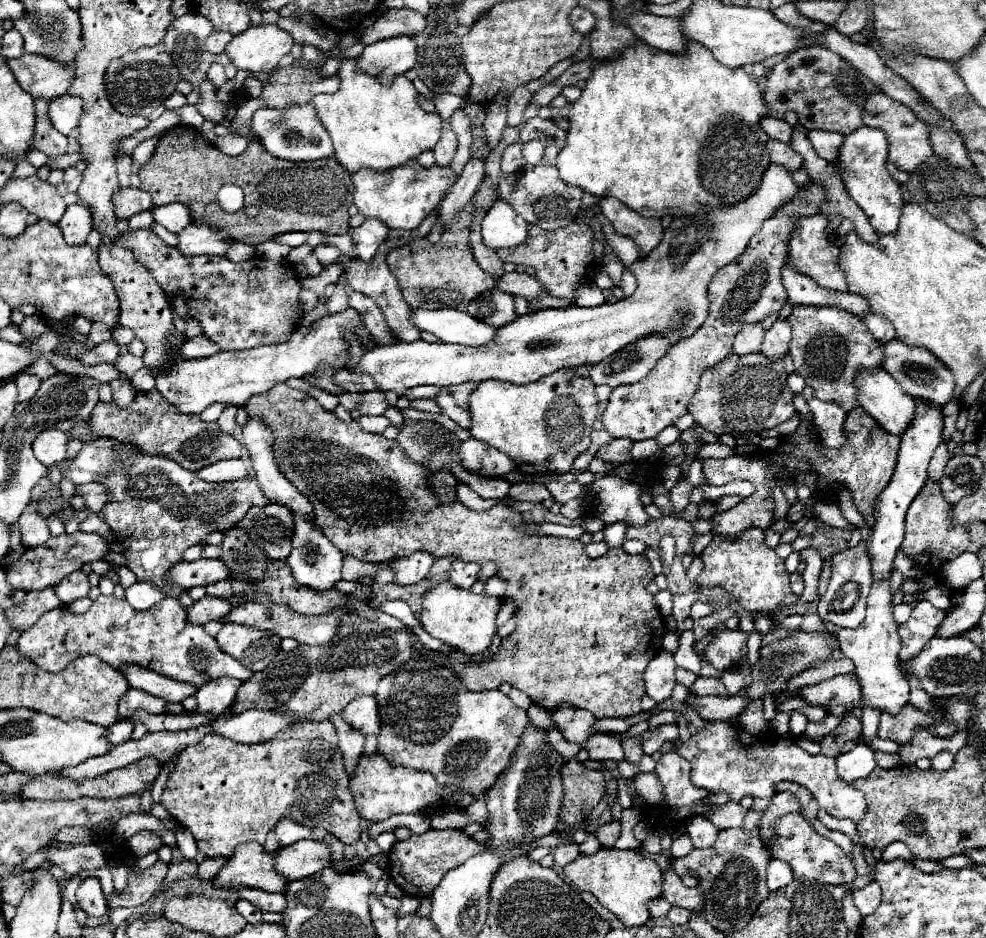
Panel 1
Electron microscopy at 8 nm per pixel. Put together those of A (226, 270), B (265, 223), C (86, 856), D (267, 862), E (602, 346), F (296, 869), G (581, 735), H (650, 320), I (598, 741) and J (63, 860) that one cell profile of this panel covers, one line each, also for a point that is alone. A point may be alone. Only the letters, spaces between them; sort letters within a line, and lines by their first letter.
A
B
C J
D
E H
F
G
I

